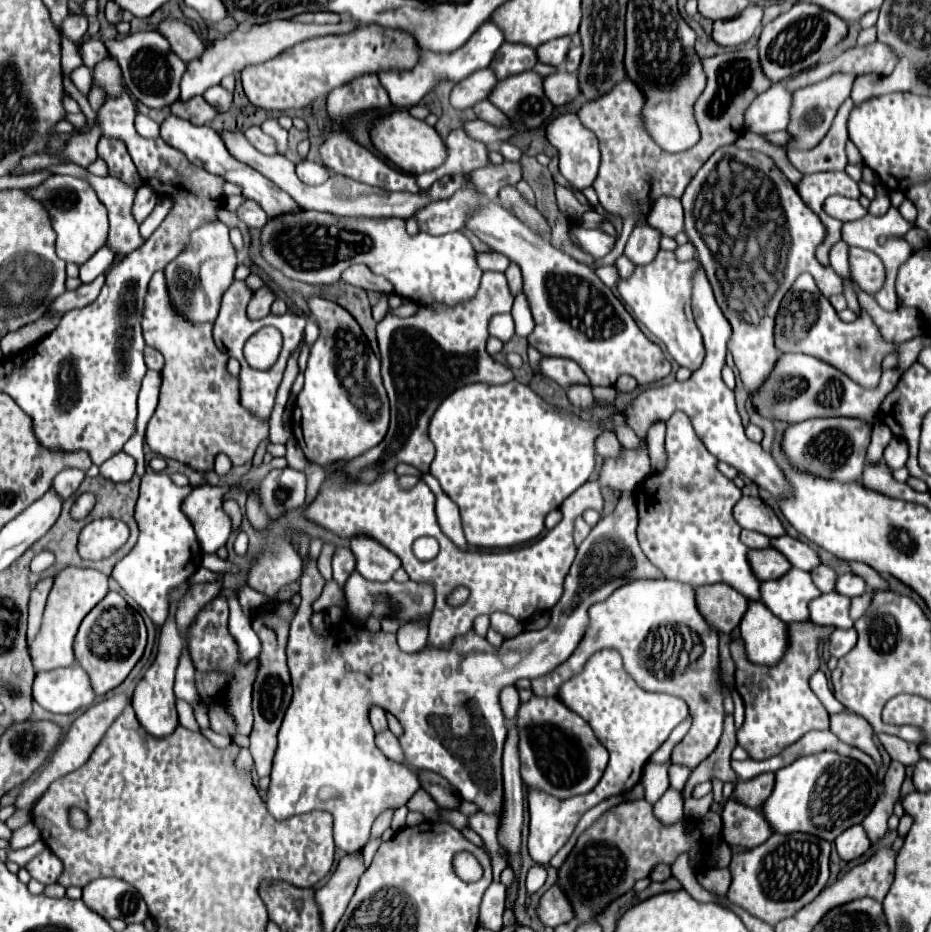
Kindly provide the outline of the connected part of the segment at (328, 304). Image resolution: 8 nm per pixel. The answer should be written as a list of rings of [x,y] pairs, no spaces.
[[[314,297],[308,301],[310,313],[320,325],[320,337],[310,349],[310,359],[306,367],[306,381],[302,391],[298,393],[296,405],[300,411],[300,429],[304,437],[302,451],[310,463],[318,463],[322,467],[328,467],[338,461],[350,461],[352,457],[362,455],[364,451],[376,447],[386,431],[390,421],[390,409],[388,409],[388,397],[386,389],[380,379],[380,361],[372,353],[368,339],[364,337],[360,325],[356,319],[344,311],[338,303]]]

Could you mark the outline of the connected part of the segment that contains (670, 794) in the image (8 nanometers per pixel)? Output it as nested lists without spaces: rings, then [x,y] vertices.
[[[668,789],[654,805],[654,817],[666,825],[680,821],[680,793],[674,789]]]

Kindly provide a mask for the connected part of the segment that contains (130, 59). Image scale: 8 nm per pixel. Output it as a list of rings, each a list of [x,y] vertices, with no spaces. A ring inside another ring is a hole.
[[[156,31],[146,33],[134,33],[124,39],[114,39],[106,43],[106,49],[122,67],[124,81],[128,91],[142,101],[146,107],[160,109],[166,105],[172,105],[180,95],[180,77],[186,71],[186,63],[172,53],[170,43]]]

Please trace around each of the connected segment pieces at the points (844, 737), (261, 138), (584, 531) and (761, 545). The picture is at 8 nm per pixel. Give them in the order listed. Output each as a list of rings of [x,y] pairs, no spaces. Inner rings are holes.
[[[840,713],[830,715],[830,731],[844,743],[858,747],[860,751],[868,753],[878,765],[882,765],[880,753],[874,745],[874,731],[860,715],[856,713]]]
[[[250,127],[250,129],[246,129],[246,137],[248,137],[248,141],[250,141],[260,153],[264,153],[264,155],[274,155],[274,153],[278,153],[278,151],[276,151],[276,141],[274,141],[272,137],[268,137],[266,133],[262,133],[260,127]]]
[[[576,517],[576,521],[574,521],[574,543],[580,545],[588,533],[590,533],[590,525],[582,517]]]
[[[742,531],[740,533],[740,541],[748,547],[748,549],[766,549],[770,545],[770,539],[766,535],[760,535],[756,531]]]

